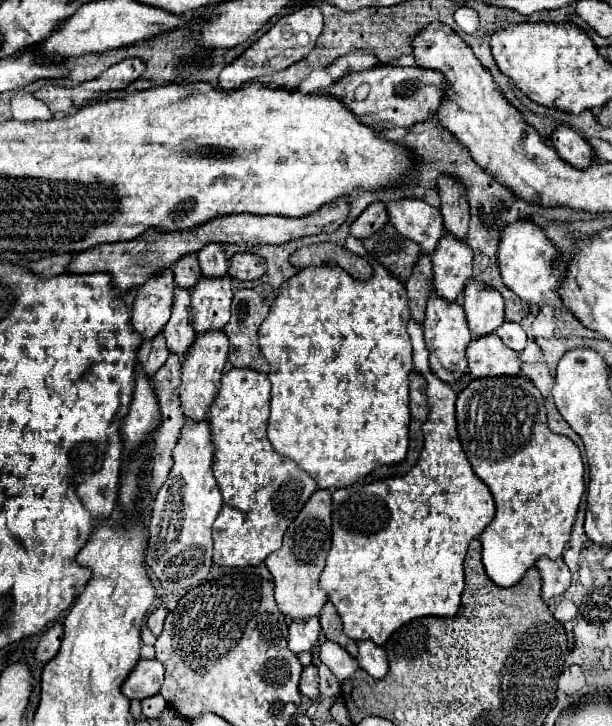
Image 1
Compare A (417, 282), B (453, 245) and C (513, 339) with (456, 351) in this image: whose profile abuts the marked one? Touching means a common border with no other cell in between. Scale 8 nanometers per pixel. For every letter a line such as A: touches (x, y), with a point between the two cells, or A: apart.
A: touches (425, 308)
B: touches (446, 300)
C: apart

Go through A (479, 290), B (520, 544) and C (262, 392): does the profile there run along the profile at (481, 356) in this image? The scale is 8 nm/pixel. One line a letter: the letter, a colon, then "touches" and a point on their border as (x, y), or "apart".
A: touches (484, 335)
B: touches (496, 376)
C: apart

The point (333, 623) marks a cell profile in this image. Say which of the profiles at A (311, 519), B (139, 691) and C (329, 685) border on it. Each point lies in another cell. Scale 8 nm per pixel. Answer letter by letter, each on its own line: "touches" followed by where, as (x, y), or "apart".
A: touches (322, 607)
B: apart
C: apart

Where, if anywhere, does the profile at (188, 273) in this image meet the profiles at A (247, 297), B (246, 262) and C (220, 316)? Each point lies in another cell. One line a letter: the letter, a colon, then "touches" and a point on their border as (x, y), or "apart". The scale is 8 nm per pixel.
A: apart
B: apart
C: touches (196, 283)

